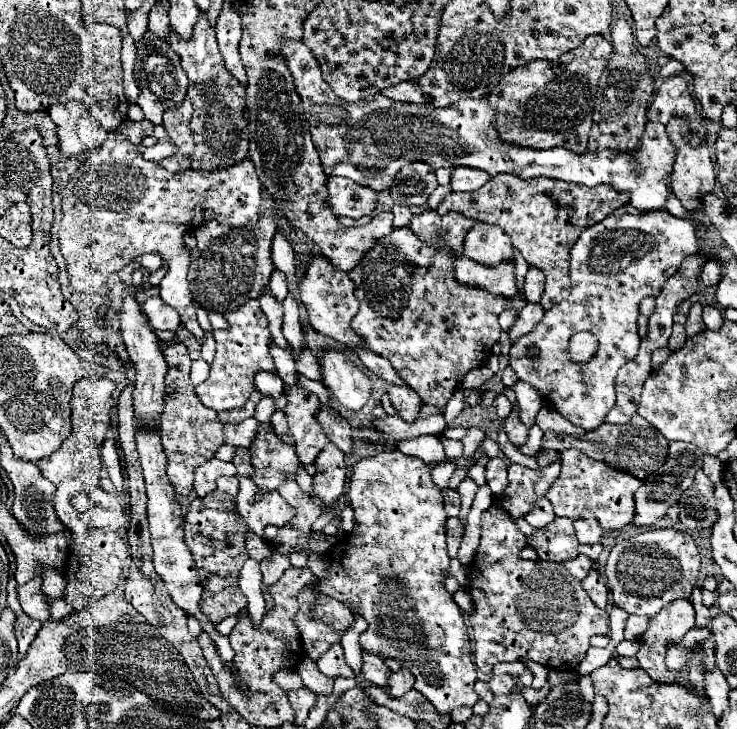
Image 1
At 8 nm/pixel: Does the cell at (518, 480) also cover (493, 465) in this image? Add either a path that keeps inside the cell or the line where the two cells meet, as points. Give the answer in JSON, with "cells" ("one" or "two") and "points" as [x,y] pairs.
{"cells":"two","points":[[494,495],[498,495],[498,493],[503,493],[503,490],[507,488],[508,467]]}

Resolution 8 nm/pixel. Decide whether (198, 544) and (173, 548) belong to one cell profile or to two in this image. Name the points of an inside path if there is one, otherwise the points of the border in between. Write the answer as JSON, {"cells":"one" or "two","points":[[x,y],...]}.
{"cells":"two","points":[[184,516],[183,540],[193,555],[199,578],[202,580],[203,593],[199,608],[213,623]]}

